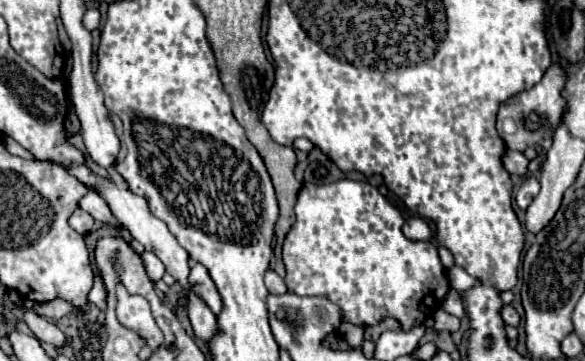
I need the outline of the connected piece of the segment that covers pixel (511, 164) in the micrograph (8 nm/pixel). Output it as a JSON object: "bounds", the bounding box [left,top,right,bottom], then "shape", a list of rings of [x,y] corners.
{"bounds":[502,151,528,177],"shape":[[[506,151],[506,155],[502,157],[502,163],[504,163],[504,167],[506,167],[506,171],[508,173],[512,173],[512,175],[520,175],[520,177],[524,177],[524,175],[528,175],[528,159],[524,157],[524,153],[520,153],[520,151]]]}

